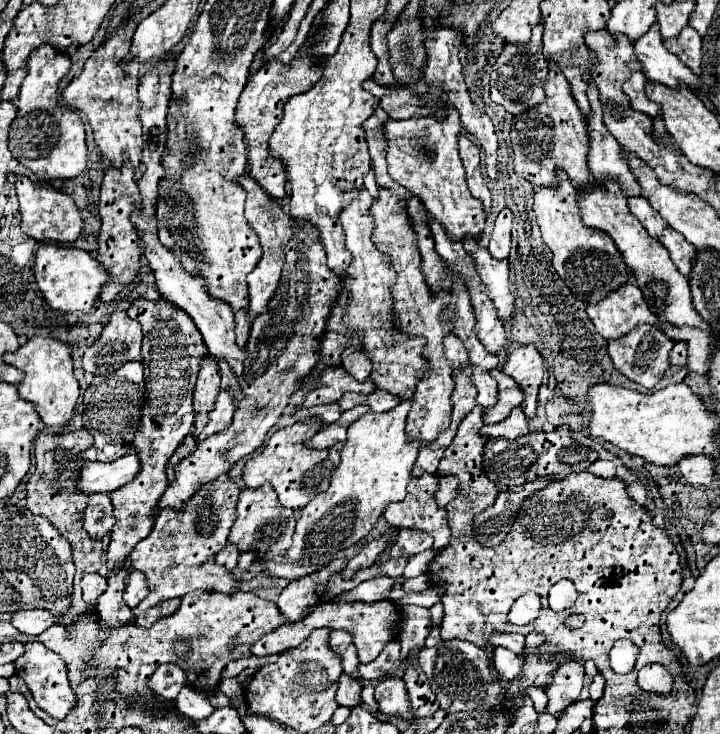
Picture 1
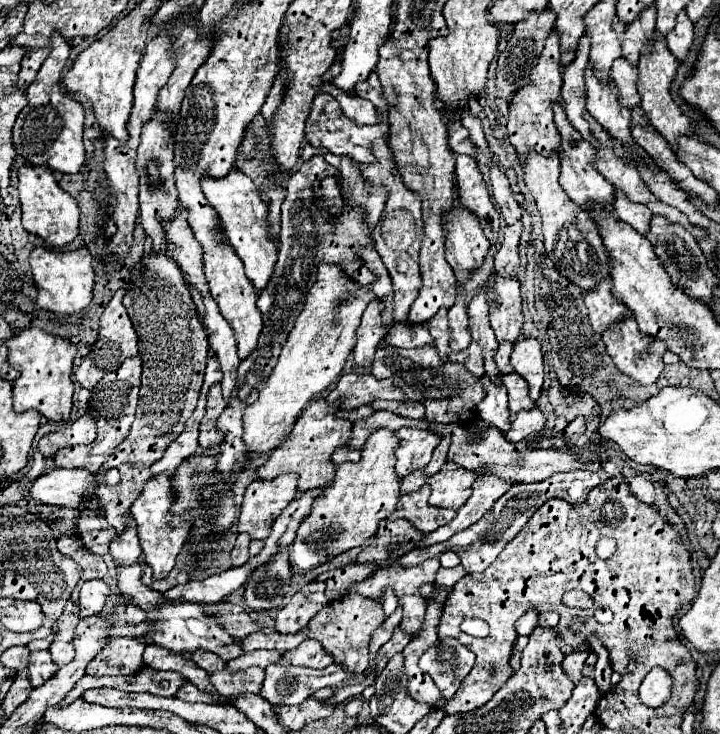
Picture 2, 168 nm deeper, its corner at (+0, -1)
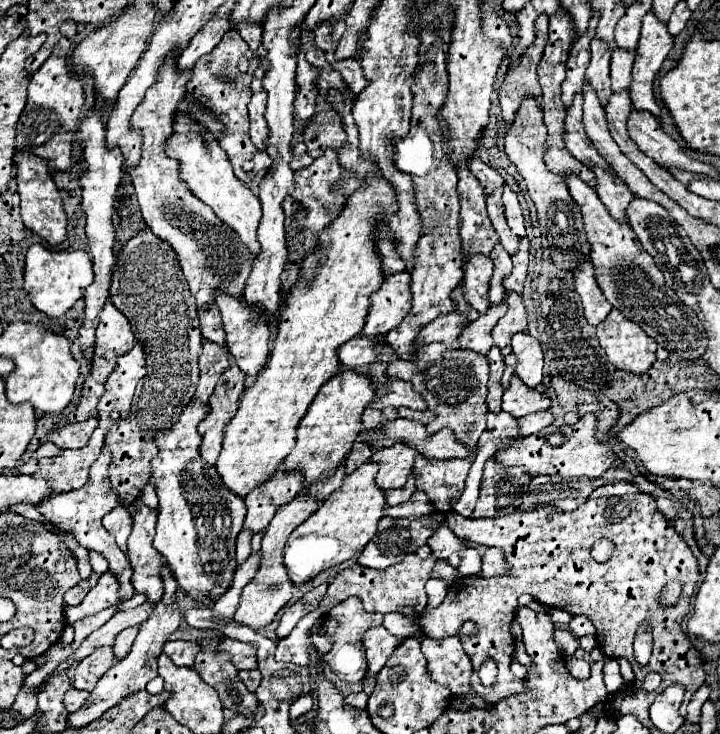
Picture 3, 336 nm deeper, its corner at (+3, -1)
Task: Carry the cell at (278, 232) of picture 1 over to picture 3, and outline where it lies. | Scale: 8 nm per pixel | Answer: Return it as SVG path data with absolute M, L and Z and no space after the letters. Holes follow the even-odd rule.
M177 111L173 127L175 127L175 133L167 141L167 155L173 157L173 159L179 159L181 179L187 181L189 189L203 203L207 203L213 209L213 213L239 235L239 239L247 245L251 255L257 257L259 251L261 251L261 245L259 245L257 235L255 235L259 219L261 219L259 199L251 193L251 189L245 183L241 183L235 177L235 173L231 169L231 161L229 161L227 153L223 153L219 143L209 135L203 137L201 135L203 129L199 129L199 125L195 125L195 121L191 121L181 111Z

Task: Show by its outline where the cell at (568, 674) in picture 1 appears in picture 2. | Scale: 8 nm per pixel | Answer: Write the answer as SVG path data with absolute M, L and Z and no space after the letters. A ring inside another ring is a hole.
M589 648L581 651L572 651L572 653L568 653L568 655L564 657L562 667L566 669L566 673L570 673L570 679L572 679L574 683L578 683L580 677L584 677L584 675L582 675L582 667L584 667L588 655L590 655Z

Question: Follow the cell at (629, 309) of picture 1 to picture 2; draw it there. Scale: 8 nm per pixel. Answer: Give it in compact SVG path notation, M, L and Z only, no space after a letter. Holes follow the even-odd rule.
M604 277L598 285L594 285L592 289L588 289L584 293L584 303L586 303L588 311L590 311L590 323L592 323L592 329L596 333L604 333L604 329L610 323L630 315L626 305L622 305L612 295L610 287L612 287L612 279Z

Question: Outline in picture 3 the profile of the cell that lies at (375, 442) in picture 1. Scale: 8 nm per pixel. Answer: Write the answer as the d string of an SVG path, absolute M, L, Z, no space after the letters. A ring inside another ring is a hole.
M365 461L351 475L345 475L343 485L333 491L327 501L323 501L321 507L289 535L283 555L287 575L295 585L313 579L319 571L325 571L337 563L351 559L377 533L377 523L387 509L385 491L375 485L377 469L379 463Z

